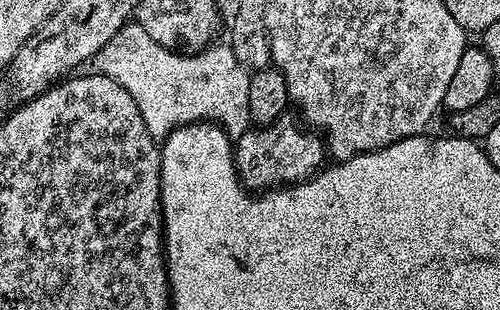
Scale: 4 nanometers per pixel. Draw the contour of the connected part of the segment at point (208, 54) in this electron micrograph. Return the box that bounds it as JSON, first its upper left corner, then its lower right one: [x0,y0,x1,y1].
[101,24,251,140]

